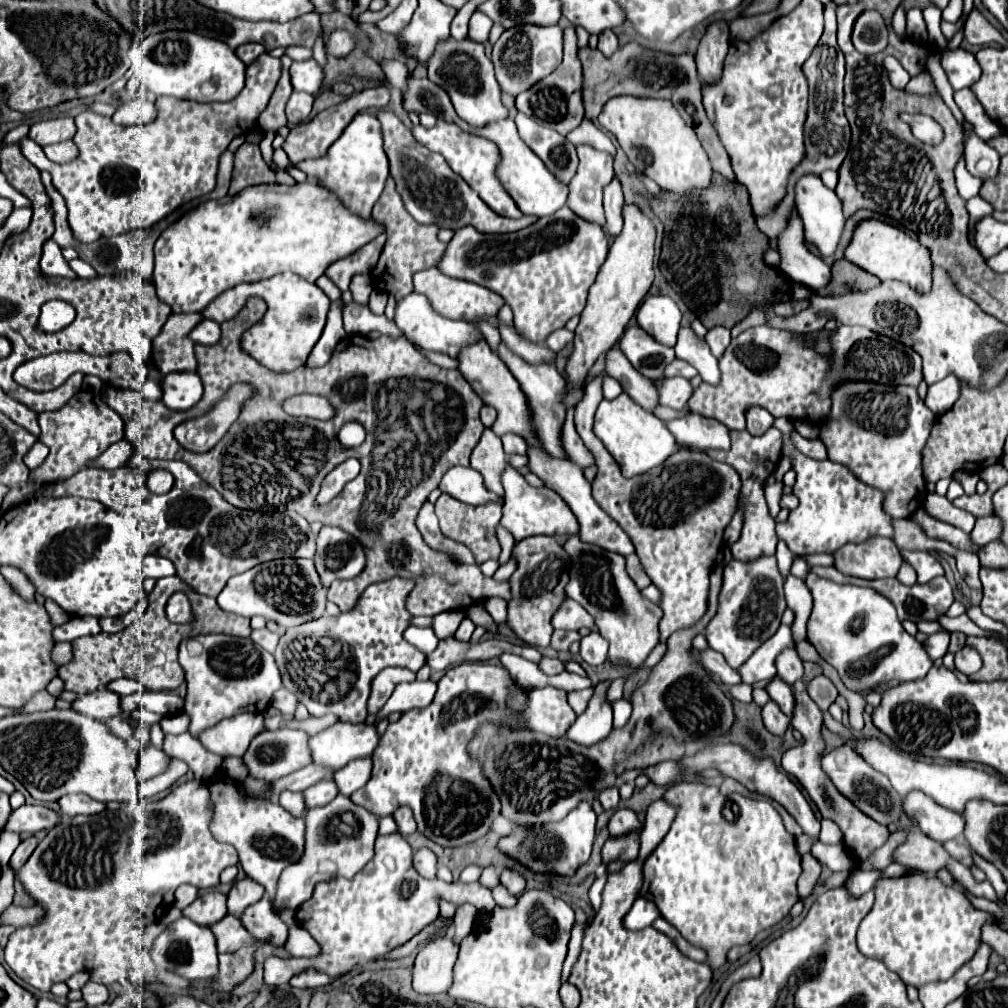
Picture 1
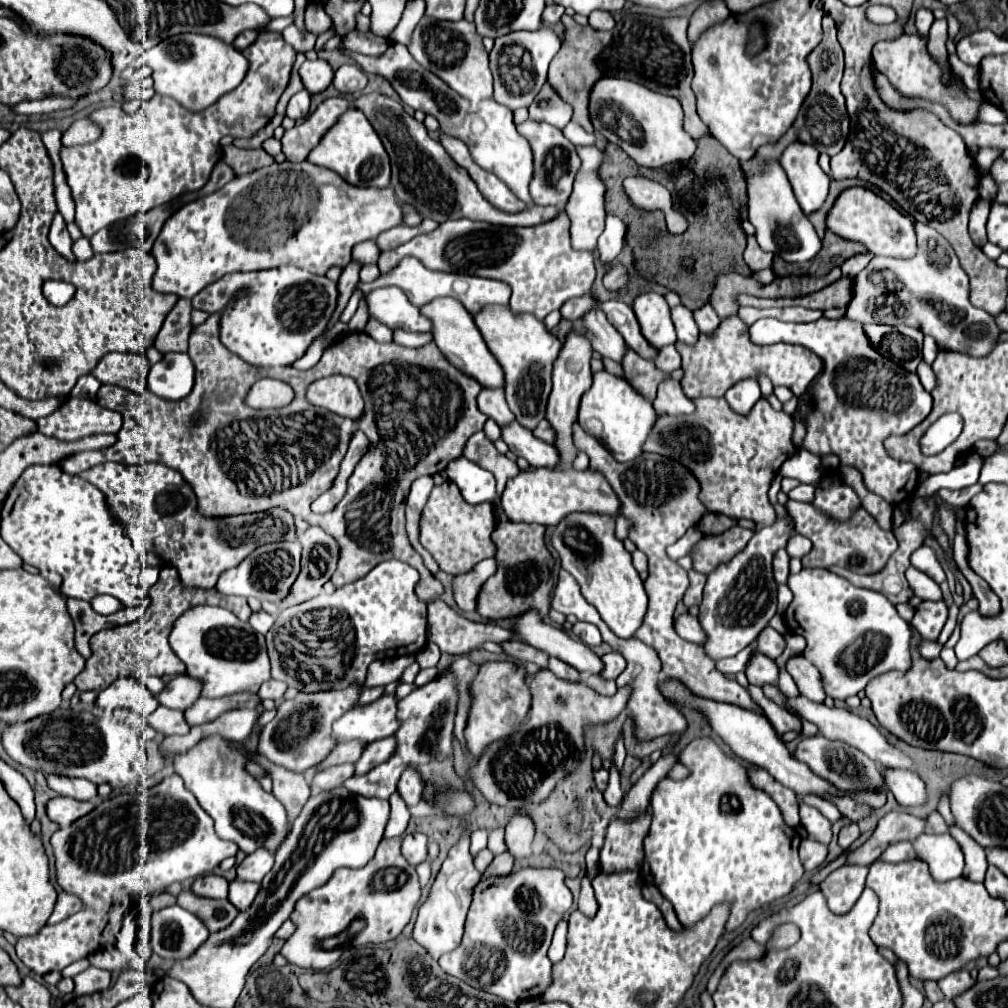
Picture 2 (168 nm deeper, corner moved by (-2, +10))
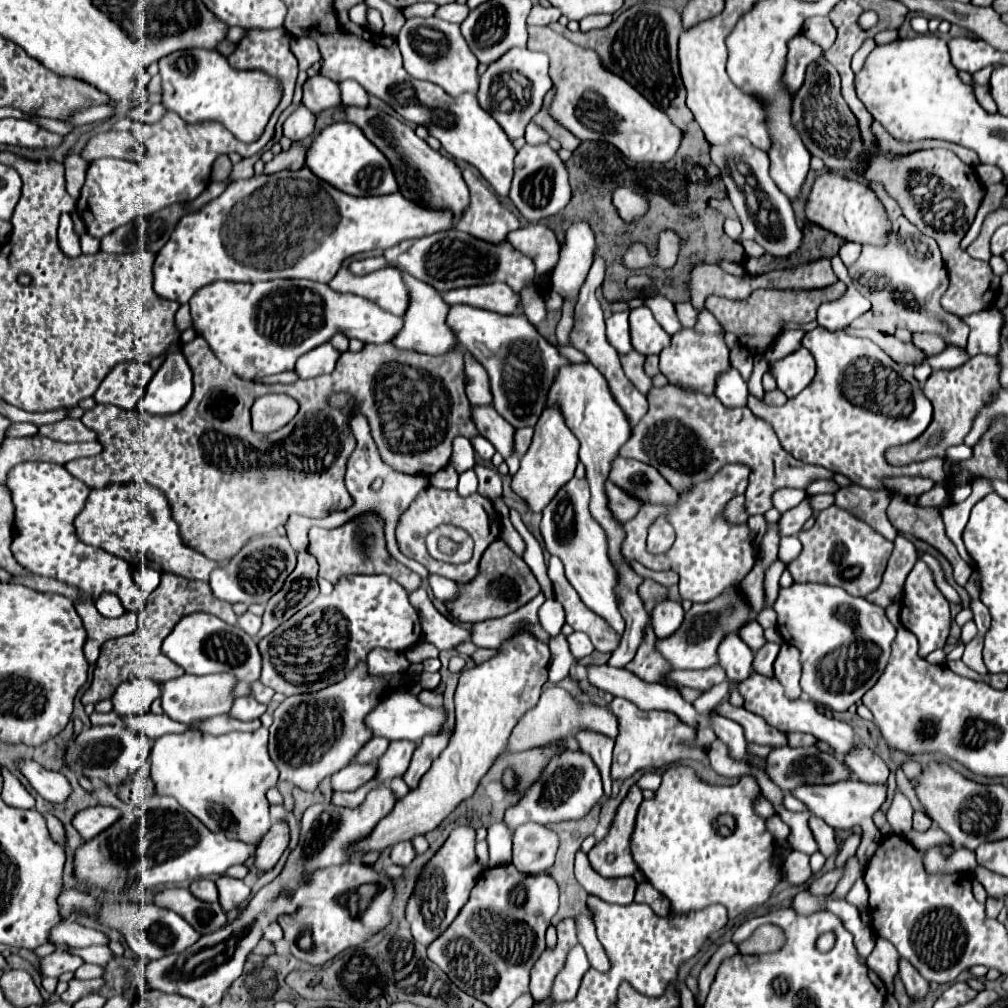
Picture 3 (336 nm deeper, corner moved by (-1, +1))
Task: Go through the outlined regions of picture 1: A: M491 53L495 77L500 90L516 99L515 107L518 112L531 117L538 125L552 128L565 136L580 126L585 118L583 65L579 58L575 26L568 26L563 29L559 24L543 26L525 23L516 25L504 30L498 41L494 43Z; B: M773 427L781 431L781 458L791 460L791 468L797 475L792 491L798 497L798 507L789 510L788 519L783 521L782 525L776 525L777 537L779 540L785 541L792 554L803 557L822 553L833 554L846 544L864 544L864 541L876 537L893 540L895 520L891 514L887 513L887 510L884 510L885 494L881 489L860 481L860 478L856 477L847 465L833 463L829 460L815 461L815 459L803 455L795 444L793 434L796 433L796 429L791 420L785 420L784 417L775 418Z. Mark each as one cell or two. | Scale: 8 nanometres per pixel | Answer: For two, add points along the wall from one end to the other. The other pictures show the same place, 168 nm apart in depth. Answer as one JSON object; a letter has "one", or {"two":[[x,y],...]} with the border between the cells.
{"A":{"two":[[563,29],[562,59],[553,70],[528,88],[525,88],[515,98]]},"B":"one"}

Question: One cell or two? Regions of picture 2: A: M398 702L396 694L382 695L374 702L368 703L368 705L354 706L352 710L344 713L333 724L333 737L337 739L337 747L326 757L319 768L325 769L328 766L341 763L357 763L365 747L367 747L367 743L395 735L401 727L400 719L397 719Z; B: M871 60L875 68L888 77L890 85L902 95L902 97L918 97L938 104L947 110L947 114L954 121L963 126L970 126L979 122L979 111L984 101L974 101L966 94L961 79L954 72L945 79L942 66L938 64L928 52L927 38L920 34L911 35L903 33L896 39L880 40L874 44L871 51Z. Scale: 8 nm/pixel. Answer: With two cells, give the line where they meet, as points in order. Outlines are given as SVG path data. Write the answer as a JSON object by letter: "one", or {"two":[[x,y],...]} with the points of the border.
{"A":{"two":[[337,742],[355,738],[366,743]]},"B":"one"}

